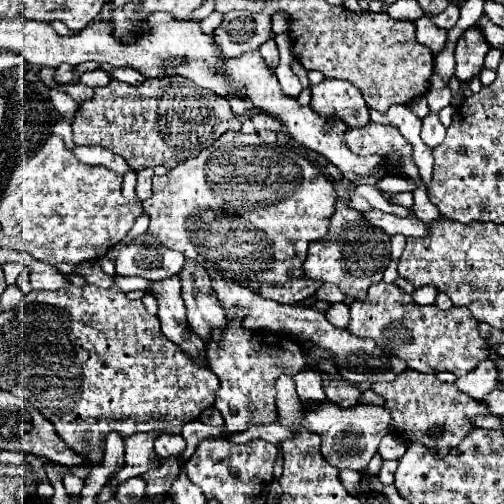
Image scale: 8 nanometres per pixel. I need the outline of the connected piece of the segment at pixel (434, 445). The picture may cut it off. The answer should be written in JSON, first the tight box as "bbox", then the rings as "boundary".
{"bbox":[370,369,488,459],"boundary":[[[412,369],[402,371],[394,381],[372,383],[370,389],[384,397],[384,409],[388,409],[392,415],[394,433],[406,441],[410,439],[410,443],[426,445],[436,453],[436,459],[444,459],[452,447],[470,435],[474,429],[470,417],[478,413],[488,415],[488,405],[484,401],[472,399],[470,395],[458,391],[452,383],[438,381],[436,375],[418,373]]]}

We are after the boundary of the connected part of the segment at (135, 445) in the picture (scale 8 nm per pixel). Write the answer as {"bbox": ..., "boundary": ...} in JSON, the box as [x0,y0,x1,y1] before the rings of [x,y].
{"bbox":[126,433,156,477],"boundary":[[[134,433],[128,435],[126,445],[126,465],[132,465],[134,477],[146,473],[150,467],[156,465],[156,455],[152,451],[152,435],[154,433]]]}

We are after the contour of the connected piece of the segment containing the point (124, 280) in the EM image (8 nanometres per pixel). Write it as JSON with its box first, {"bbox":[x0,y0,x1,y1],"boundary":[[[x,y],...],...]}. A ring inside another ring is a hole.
{"bbox":[114,277,148,293],"boundary":[[[114,277],[114,285],[128,293],[128,291],[134,291],[134,289],[142,289],[142,291],[148,291],[148,279],[142,279],[142,277]]]}

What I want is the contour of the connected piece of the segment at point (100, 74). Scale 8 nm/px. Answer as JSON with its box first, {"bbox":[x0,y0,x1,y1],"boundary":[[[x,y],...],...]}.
{"bbox":[80,69,111,89],"boundary":[[[101,69],[92,72],[86,72],[82,75],[80,82],[95,89],[97,87],[104,87],[111,82],[110,77]]]}

